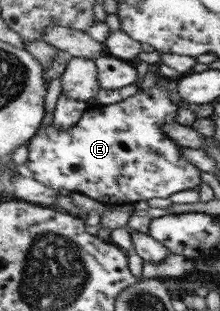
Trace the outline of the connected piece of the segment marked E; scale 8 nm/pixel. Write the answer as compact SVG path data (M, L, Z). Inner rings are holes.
M155 84L146 91L138 89L136 94L114 104L88 107L69 129L60 130L54 125L38 127L27 140L27 160L23 171L36 182L58 190L79 192L96 202L109 207L122 207L148 198L169 198L174 192L198 186L198 168L192 166L180 153L182 147L160 130L160 125L174 121L178 106L171 103L167 90Z

